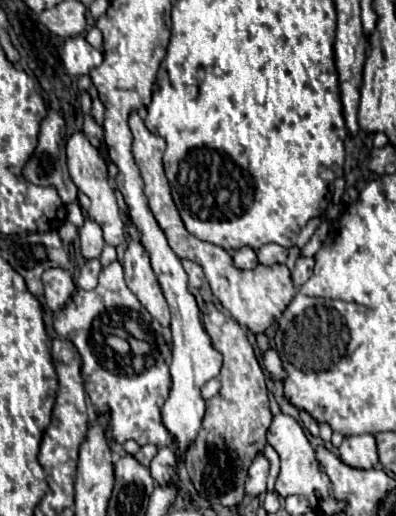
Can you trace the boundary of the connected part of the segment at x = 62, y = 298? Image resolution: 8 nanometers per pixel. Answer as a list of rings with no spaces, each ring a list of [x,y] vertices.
[[[62,268],[46,270],[42,276],[42,282],[46,288],[46,306],[52,312],[58,312],[60,308],[64,308],[64,304],[70,300],[72,292],[76,290],[76,284],[74,284],[70,272],[66,272]]]

